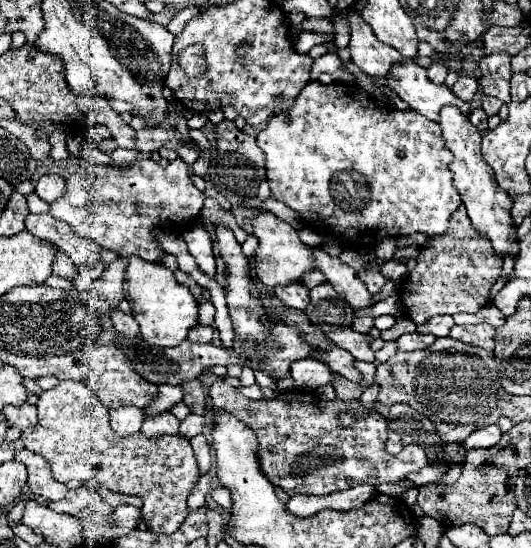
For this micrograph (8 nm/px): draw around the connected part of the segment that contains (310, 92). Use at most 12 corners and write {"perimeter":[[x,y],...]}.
{"perimeter":[[309,82],[257,134],[273,198],[353,250],[445,232],[439,124]]}

